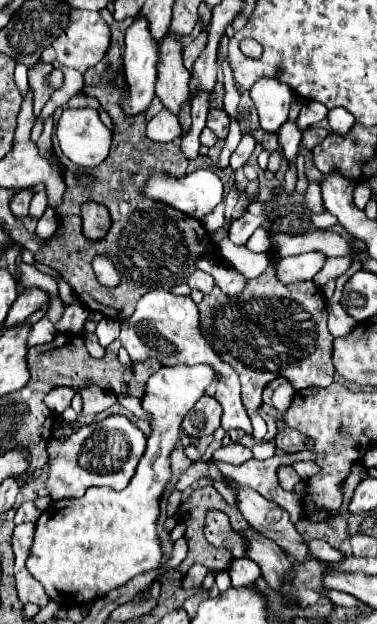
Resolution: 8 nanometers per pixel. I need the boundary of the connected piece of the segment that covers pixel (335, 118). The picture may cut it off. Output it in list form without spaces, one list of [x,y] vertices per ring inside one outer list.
[[[333,108],[333,110],[329,112],[327,120],[329,120],[331,130],[337,132],[337,134],[341,134],[341,136],[345,136],[347,130],[355,124],[355,118],[353,118],[345,108]]]

